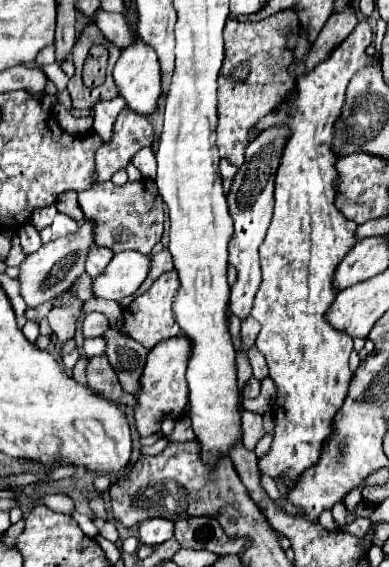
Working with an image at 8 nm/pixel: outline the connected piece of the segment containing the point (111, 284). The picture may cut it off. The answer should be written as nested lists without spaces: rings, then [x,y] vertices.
[[[140,251],[116,253],[110,265],[98,279],[94,279],[94,295],[102,299],[120,301],[138,291],[150,273],[150,257]]]

